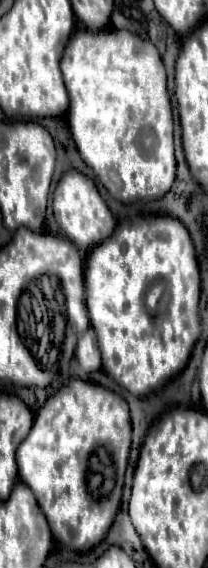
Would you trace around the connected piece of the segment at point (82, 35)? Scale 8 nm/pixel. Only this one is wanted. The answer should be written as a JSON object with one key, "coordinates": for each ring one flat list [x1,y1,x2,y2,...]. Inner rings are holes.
{"coordinates":[[77,30,65,48,65,54,61,60,61,72,63,72,63,80,65,80,65,86,69,92,69,100,71,100,71,104,69,104,71,136,77,144,77,150,81,154,83,162,97,174,97,178,101,180,101,184,105,186,109,196,119,200,121,204,163,198,175,180,175,156,173,156,173,114,171,114,171,102,169,102,169,92,167,92,167,76,165,76,165,66,161,62,157,48,151,42,145,42,145,40,137,38,135,34,129,34,129,30,101,30,97,34,93,34,91,30]]}

